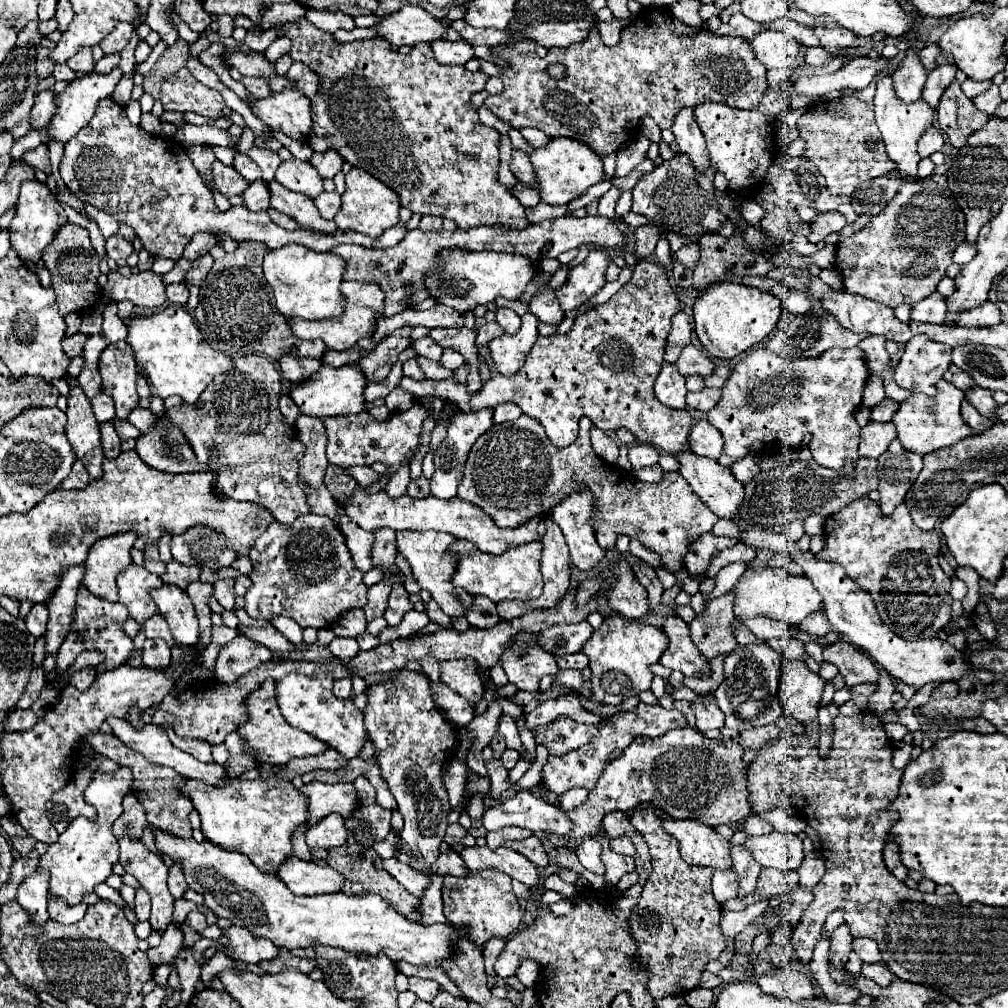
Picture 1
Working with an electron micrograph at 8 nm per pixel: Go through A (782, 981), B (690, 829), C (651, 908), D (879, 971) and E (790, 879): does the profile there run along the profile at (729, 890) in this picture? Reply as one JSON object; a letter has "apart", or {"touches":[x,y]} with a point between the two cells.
{"A":"apart","B":{"touches":[722,870]},"C":{"touches":[712,892]},"D":"apart","E":{"touches":[728,900]}}

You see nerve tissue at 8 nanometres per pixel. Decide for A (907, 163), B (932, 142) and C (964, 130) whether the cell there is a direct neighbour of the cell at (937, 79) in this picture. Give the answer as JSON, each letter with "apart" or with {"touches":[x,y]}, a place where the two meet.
{"A":{"touches":[928,104]},"B":"apart","C":{"touches":[942,94]}}

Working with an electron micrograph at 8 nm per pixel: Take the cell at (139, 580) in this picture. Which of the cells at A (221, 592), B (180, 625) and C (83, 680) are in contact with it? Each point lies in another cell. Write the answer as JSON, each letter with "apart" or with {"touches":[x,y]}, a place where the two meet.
{"A":"apart","B":{"touches":[152,598]},"C":"apart"}

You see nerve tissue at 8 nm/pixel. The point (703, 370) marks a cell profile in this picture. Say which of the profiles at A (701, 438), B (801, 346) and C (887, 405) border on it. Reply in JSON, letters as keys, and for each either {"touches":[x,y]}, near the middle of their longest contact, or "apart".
{"A":"apart","B":"apart","C":"apart"}

